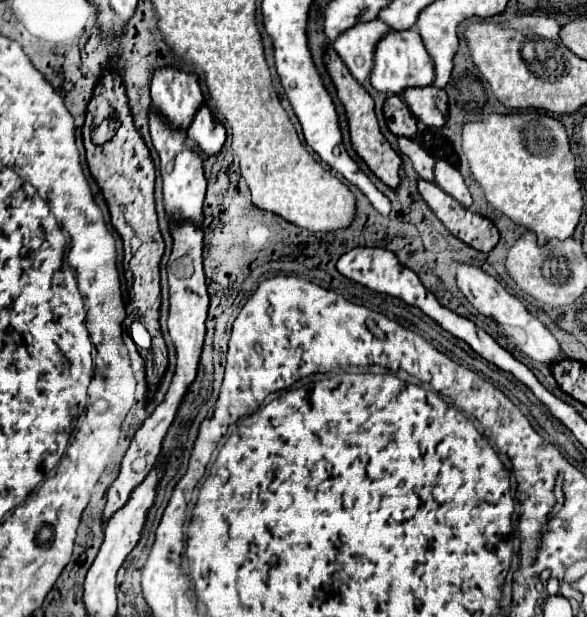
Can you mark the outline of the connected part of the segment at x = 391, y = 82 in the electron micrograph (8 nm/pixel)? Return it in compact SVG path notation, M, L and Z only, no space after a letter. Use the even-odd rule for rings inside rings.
M414 29L388 31L388 35L384 35L378 41L374 51L374 67L370 73L370 83L374 89L382 93L402 93L408 87L432 85L432 81L434 81L432 59L426 53L422 37Z

